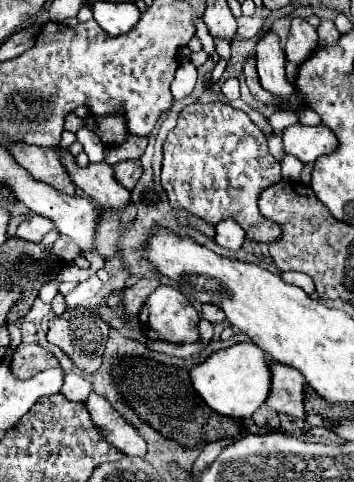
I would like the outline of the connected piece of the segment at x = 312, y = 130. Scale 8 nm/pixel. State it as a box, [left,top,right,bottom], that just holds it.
[283,125,337,163]

